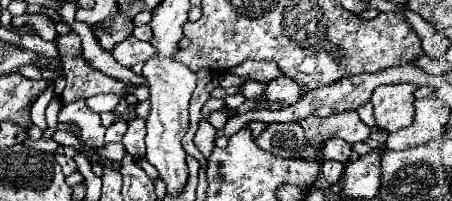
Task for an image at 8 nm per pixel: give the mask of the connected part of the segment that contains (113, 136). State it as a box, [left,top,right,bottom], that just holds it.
[106,120,128,142]

